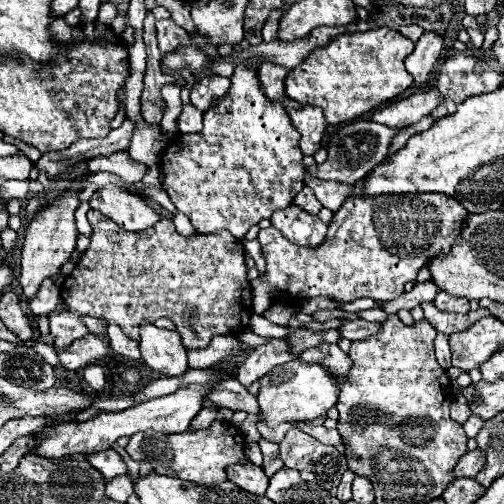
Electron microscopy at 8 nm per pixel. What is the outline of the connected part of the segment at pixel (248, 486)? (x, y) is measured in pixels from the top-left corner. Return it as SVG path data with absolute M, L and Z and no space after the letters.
M245 458L245 462L229 466L227 468L227 478L235 482L239 488L251 492L251 494L265 494L269 478L263 474L261 466L255 466L251 460Z

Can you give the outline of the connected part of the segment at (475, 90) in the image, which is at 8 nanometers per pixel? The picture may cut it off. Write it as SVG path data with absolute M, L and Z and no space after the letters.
M469 52L453 54L445 62L447 64L443 64L439 78L437 78L437 88L445 100L443 100L443 104L439 104L433 110L435 118L443 118L447 114L453 114L457 104L461 104L467 96L493 92L503 82L501 74L495 72L493 68L485 68L485 72L481 76L473 74L475 56Z

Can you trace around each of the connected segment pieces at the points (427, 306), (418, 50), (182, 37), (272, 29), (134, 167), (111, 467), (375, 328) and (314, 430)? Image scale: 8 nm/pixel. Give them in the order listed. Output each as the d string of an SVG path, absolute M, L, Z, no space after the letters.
M423 302L423 312L425 312L425 320L429 320L429 324L443 334L455 334L455 332L463 332L467 330L473 322L489 316L487 308L479 308L475 312L467 312L467 314L449 314L449 312L441 312L435 308L433 302Z
M425 32L417 40L415 50L405 60L407 72L413 76L415 86L423 86L429 82L433 74L433 66L441 56L441 48L443 48L443 38L437 36L435 32Z
M169 18L169 20L159 20L157 22L157 42L159 42L161 54L169 54L179 44L189 42L189 36L183 28L177 28L177 24Z
M275 10L275 12L267 18L267 22L265 22L265 26L263 26L263 40L265 40L265 42L279 40L279 36L277 36L277 32L279 32L279 18L281 18L281 12L279 12L279 10Z
M115 152L111 156L101 156L99 158L99 168L117 174L127 184L141 182L143 174L147 174L147 166L131 160L127 152Z
M105 450L105 452L97 452L97 454L91 454L87 456L87 460L91 462L91 466L95 466L105 480L111 480L119 474L127 474L127 466L125 462L121 460L121 456L115 452L115 450Z
M347 320L341 328L341 336L349 340L365 340L371 338L371 334L379 332L379 322L367 322L367 320Z
M301 426L301 430L305 430L307 434L311 434L313 438L317 438L317 440L323 442L323 444L333 444L333 446L343 444L343 438L341 438L341 434L337 432L337 428L327 430L325 426Z

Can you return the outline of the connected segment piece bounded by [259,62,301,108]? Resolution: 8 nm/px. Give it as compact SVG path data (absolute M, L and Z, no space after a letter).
M261 64L259 66L259 82L261 82L261 90L273 100L273 102L281 102L285 108L293 106L293 108L301 108L297 102L291 102L283 90L283 82L287 76L287 68L283 66L275 66L275 64Z

